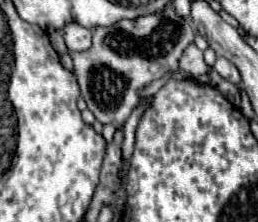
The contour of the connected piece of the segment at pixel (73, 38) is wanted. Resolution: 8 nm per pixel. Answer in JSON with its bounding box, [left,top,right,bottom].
[65,24,91,52]

